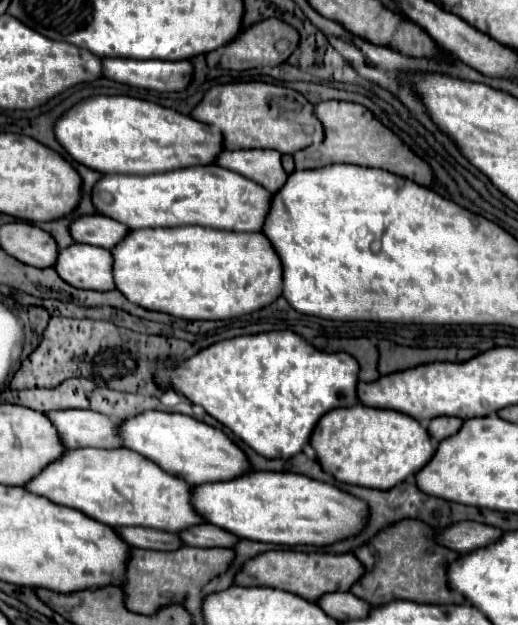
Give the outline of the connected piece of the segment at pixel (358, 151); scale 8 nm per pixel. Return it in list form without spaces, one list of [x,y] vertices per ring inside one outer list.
[[[328,100],[328,102],[316,104],[314,112],[324,124],[326,138],[318,148],[312,146],[312,148],[306,148],[306,150],[300,150],[294,154],[294,162],[296,162],[298,170],[322,168],[322,166],[330,166],[330,164],[356,164],[356,166],[388,170],[396,176],[410,178],[412,182],[422,184],[422,186],[434,184],[432,168],[422,158],[418,158],[392,130],[388,130],[380,120],[376,120],[374,114],[368,108],[364,108],[362,104]]]

